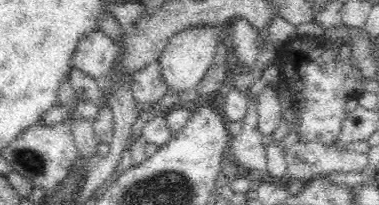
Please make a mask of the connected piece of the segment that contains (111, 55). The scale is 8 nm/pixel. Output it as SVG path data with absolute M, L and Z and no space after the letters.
M102 30L90 31L80 37L72 53L72 67L80 69L88 77L106 76L116 61L118 52L114 40Z

